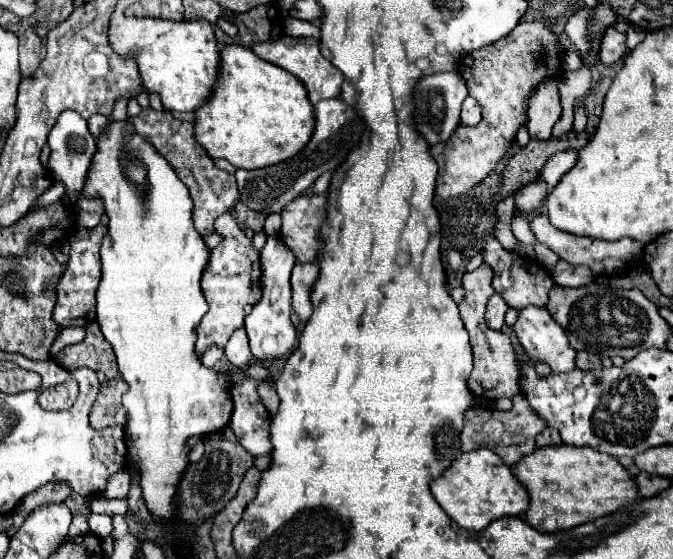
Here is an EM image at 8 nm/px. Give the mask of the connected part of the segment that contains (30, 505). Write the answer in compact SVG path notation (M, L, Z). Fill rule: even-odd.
M52 482L52 484L40 486L40 490L36 490L36 494L28 494L28 498L24 498L24 502L20 502L14 508L14 524L12 526L18 528L24 520L24 516L30 514L36 506L50 504L50 502L64 502L70 494L72 494L72 488L66 482Z

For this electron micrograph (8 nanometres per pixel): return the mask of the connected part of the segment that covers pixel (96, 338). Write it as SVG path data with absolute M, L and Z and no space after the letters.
M96 322L86 324L86 338L78 344L66 346L58 356L56 362L66 370L76 370L82 366L88 366L92 370L102 370L106 378L118 376L116 356L112 354L112 346L108 346L106 338L100 334L100 326Z

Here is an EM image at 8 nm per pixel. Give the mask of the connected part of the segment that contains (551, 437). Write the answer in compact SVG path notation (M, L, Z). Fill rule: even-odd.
M546 428L542 430L538 436L536 436L536 446L542 448L542 446L554 446L554 444L560 444L560 434L558 430L552 430L552 428Z

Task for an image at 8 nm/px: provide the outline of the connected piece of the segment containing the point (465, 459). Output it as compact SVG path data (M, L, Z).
M480 448L460 454L440 478L430 484L436 502L464 530L484 530L492 520L502 516L522 516L528 508L528 494L514 478L508 466L490 450Z

